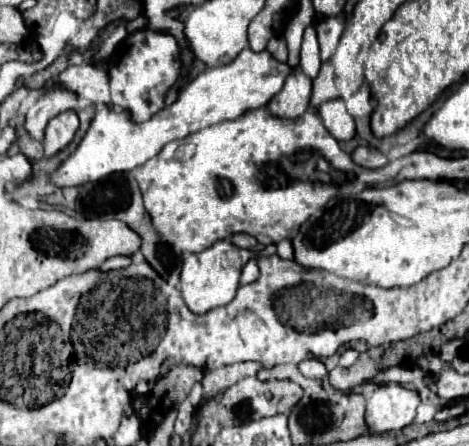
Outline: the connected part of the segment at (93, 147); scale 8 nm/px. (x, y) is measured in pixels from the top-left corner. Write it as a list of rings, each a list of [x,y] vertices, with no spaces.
[[[246,48],[230,64],[200,72],[194,80],[180,88],[174,104],[164,106],[146,122],[134,122],[128,110],[114,112],[108,106],[98,106],[84,138],[80,140],[76,150],[56,168],[50,180],[58,188],[68,188],[103,180],[111,174],[128,173],[138,164],[154,158],[172,140],[182,140],[198,128],[212,126],[222,120],[234,120],[246,110],[266,106],[270,98],[282,90],[282,84],[290,70],[292,68],[288,64],[274,60],[266,50],[250,52],[250,48]]]

